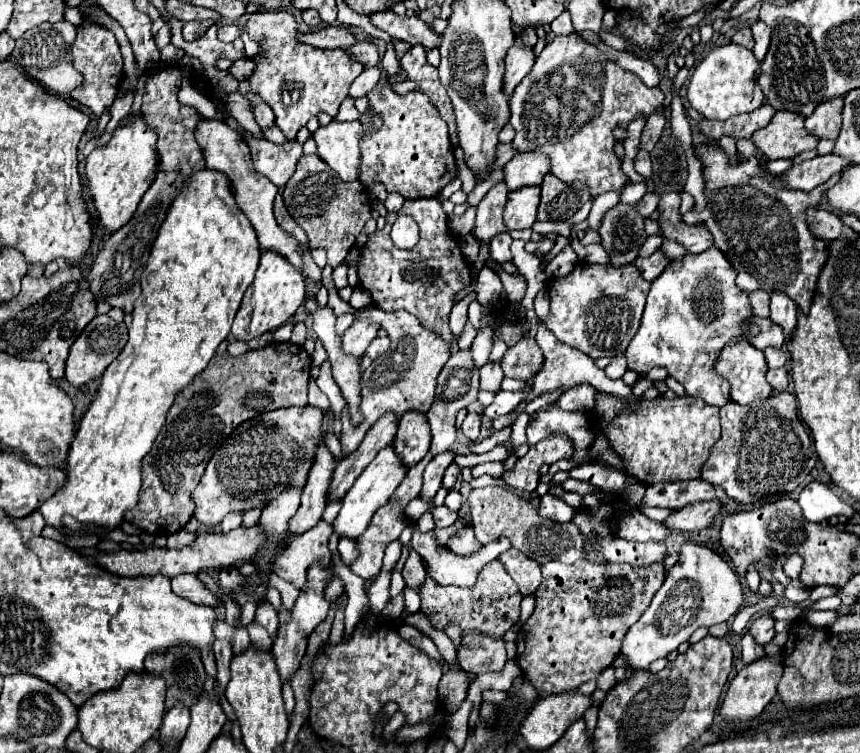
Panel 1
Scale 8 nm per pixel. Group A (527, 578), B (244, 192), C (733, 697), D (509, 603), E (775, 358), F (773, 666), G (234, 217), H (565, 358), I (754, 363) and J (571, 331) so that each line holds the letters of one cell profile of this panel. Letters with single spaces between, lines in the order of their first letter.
A
B
C F
D
E
G
H
I
J

